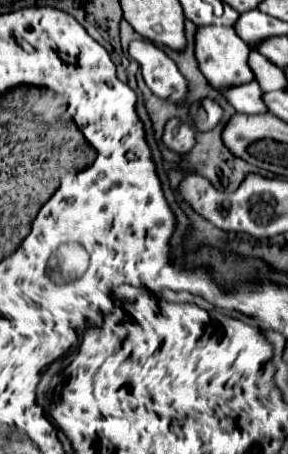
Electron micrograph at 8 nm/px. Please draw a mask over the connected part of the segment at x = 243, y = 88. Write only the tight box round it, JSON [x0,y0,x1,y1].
[224,81,268,113]

